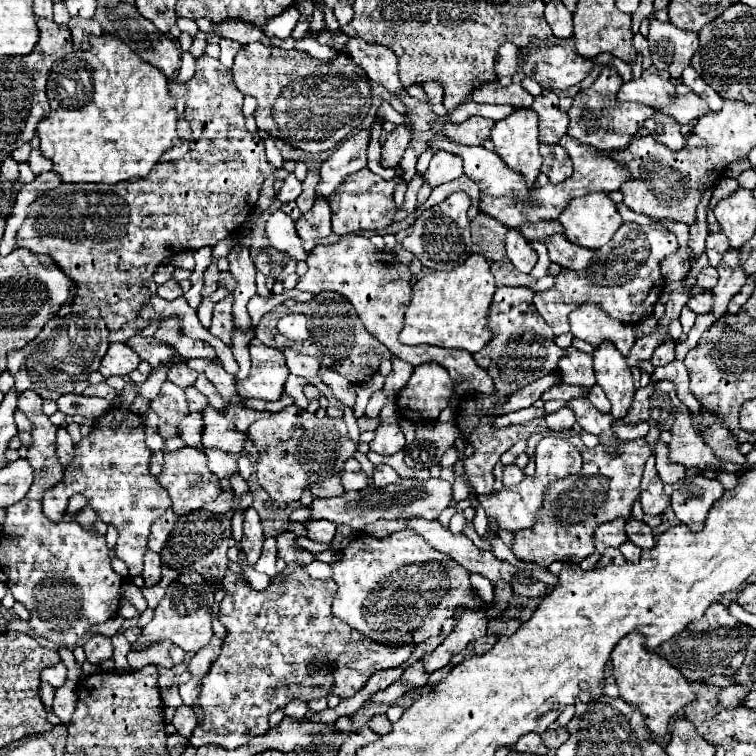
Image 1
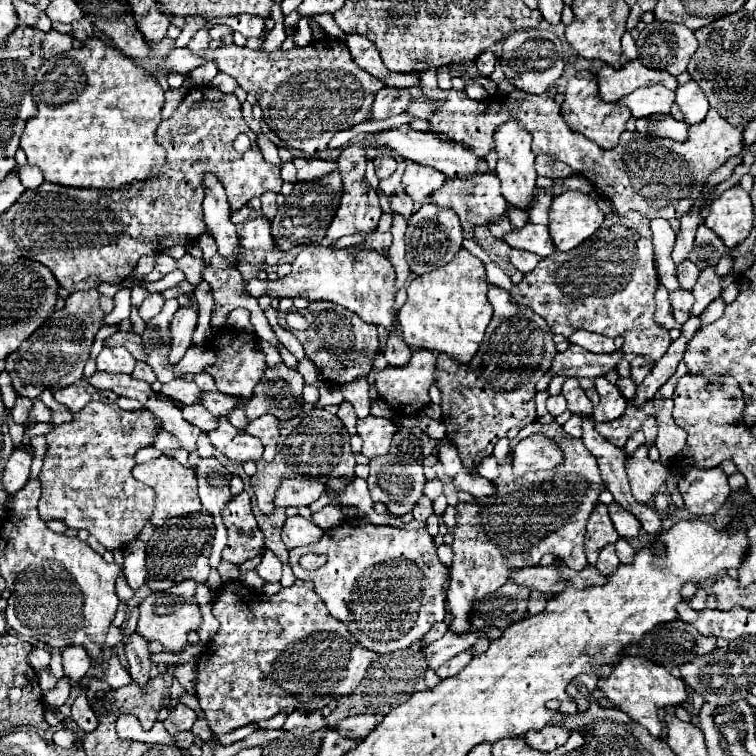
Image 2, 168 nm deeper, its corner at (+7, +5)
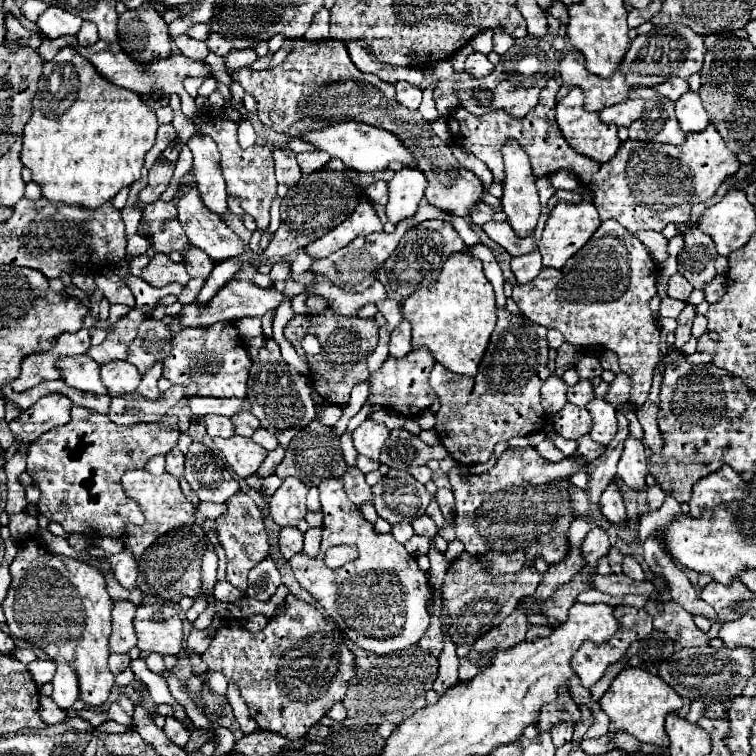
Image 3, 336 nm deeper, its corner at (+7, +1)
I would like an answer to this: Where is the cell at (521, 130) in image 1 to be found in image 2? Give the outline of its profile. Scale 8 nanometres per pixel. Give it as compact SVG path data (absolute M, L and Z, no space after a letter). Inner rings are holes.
M508 121L508 123L500 125L494 139L496 139L496 153L498 153L496 175L502 183L502 195L512 207L526 211L534 199L532 195L536 193L536 177L538 177L534 171L534 153L530 149L532 137L528 135L528 131L520 129L520 125L516 125L516 121Z

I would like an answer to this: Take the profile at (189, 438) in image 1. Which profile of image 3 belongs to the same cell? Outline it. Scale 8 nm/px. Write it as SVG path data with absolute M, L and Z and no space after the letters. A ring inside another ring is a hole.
M206 415L204 417L206 429L210 437L232 437L234 429L228 417L220 417L220 415Z

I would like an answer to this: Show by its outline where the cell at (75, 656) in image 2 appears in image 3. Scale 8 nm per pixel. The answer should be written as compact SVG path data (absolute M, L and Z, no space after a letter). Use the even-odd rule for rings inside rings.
M58 665L52 685L54 685L52 699L60 709L70 709L74 701L80 697L80 689L78 689L76 673L72 673L72 665Z

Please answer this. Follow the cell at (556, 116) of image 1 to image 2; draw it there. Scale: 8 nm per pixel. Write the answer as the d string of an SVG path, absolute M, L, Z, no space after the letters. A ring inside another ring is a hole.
M550 85L546 93L538 97L512 91L508 95L496 93L482 101L474 101L464 91L452 89L430 123L436 131L448 135L452 141L468 147L472 153L476 153L476 157L484 159L494 149L494 133L502 125L502 115L512 117L532 135L534 155L546 153L558 161L568 163L574 173L584 173L584 177L594 185L596 193L600 197L604 195L618 215L626 215L626 211L638 211L646 219L680 219L686 215L700 195L700 187L708 175L724 165L730 157L740 155L744 147L742 127L728 125L728 121L724 121L716 109L710 109L702 123L688 127L688 139L684 143L626 131L620 137L616 149L604 151L598 149L594 141L588 141L586 137L580 137L580 133L572 133L572 129L568 129L560 115L560 105L554 101L554 95L556 85Z

